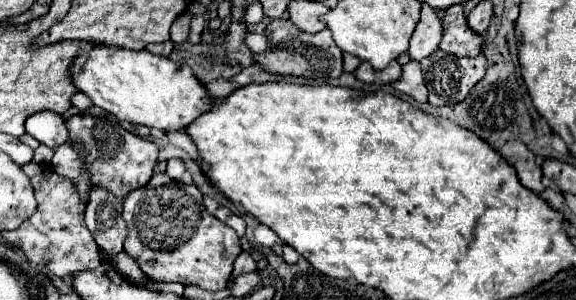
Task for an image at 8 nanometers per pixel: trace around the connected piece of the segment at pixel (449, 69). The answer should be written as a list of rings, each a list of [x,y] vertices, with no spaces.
[[[435,50],[421,60],[425,84],[429,88],[429,102],[433,106],[451,106],[467,98],[471,88],[485,76],[487,58],[459,58],[455,54]]]

